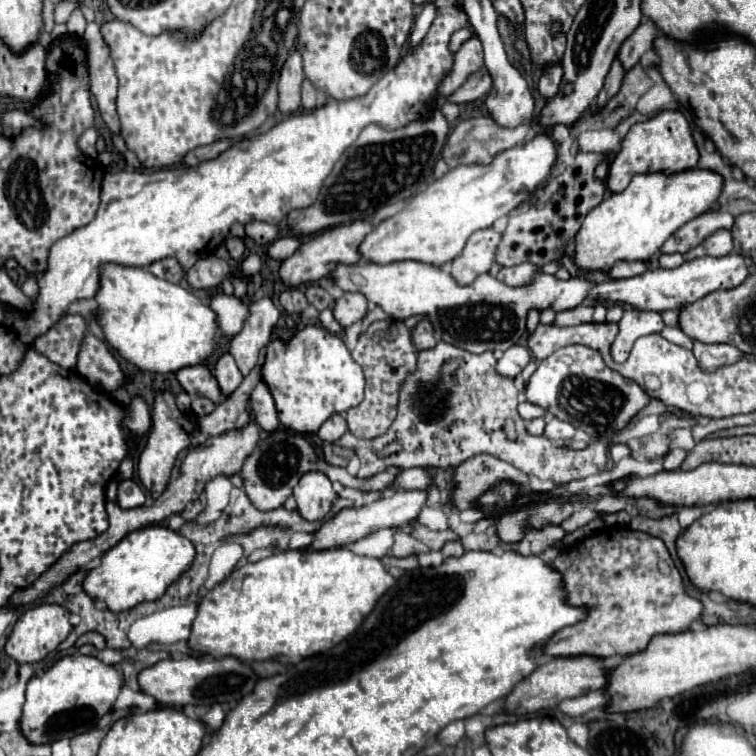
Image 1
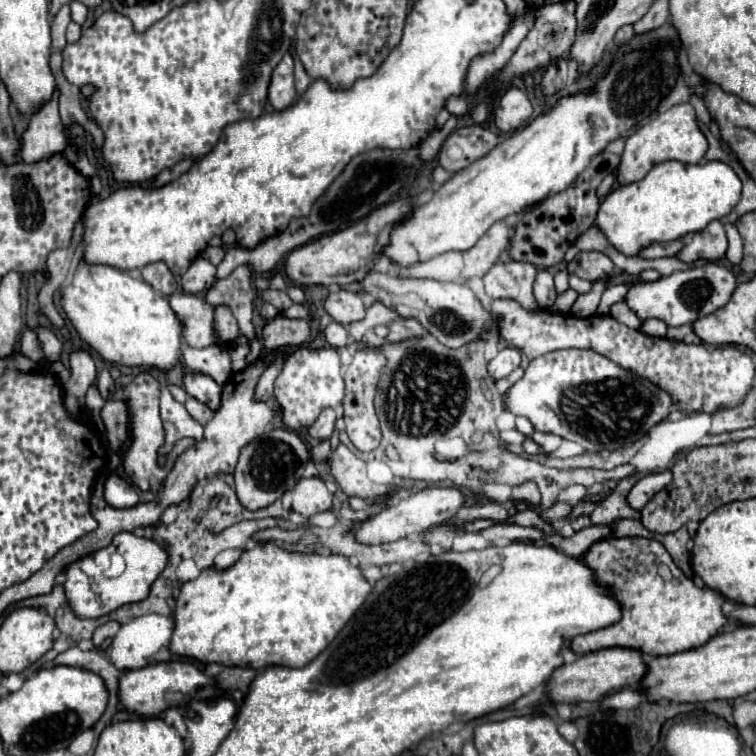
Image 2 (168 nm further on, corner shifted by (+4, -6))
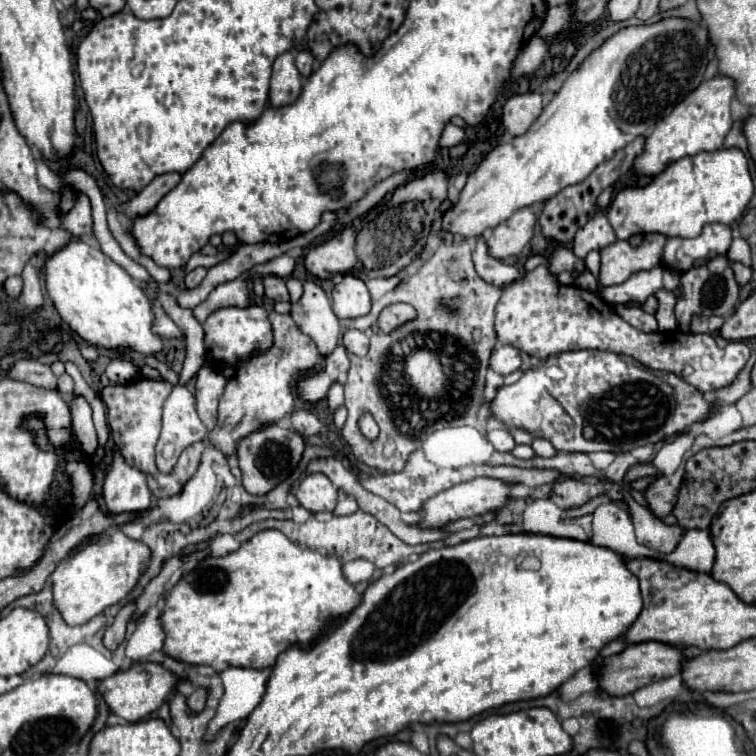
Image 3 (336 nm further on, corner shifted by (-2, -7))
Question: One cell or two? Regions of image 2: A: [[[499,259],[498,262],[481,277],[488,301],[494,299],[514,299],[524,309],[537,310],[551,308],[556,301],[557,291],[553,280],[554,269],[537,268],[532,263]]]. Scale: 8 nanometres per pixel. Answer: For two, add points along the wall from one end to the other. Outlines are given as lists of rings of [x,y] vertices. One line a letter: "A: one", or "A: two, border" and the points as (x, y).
A: two, border (537, 268), (532, 283), (532, 292), (535, 302), (539, 306)

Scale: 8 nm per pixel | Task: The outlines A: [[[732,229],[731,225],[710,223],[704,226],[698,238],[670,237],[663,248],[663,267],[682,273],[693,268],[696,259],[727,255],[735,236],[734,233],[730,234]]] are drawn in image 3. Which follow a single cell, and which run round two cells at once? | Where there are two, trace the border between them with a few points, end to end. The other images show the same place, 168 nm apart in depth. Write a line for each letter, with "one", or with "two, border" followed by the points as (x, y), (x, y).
A: one

